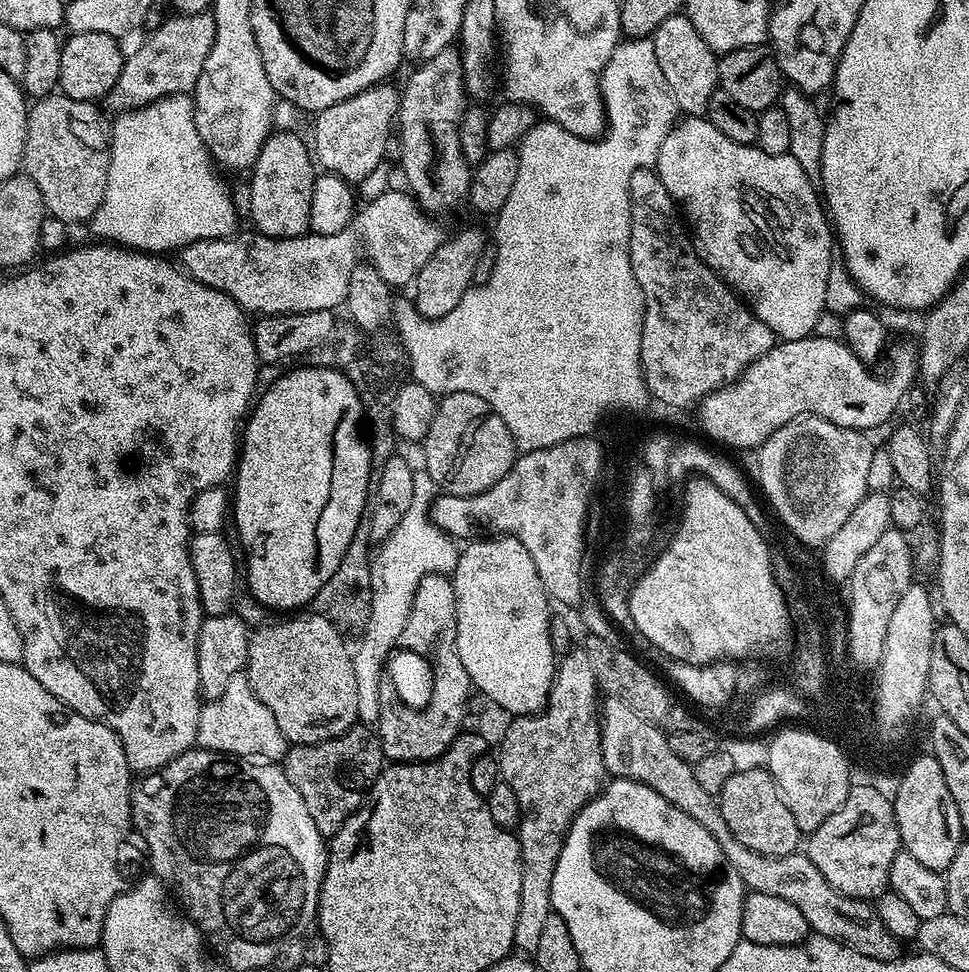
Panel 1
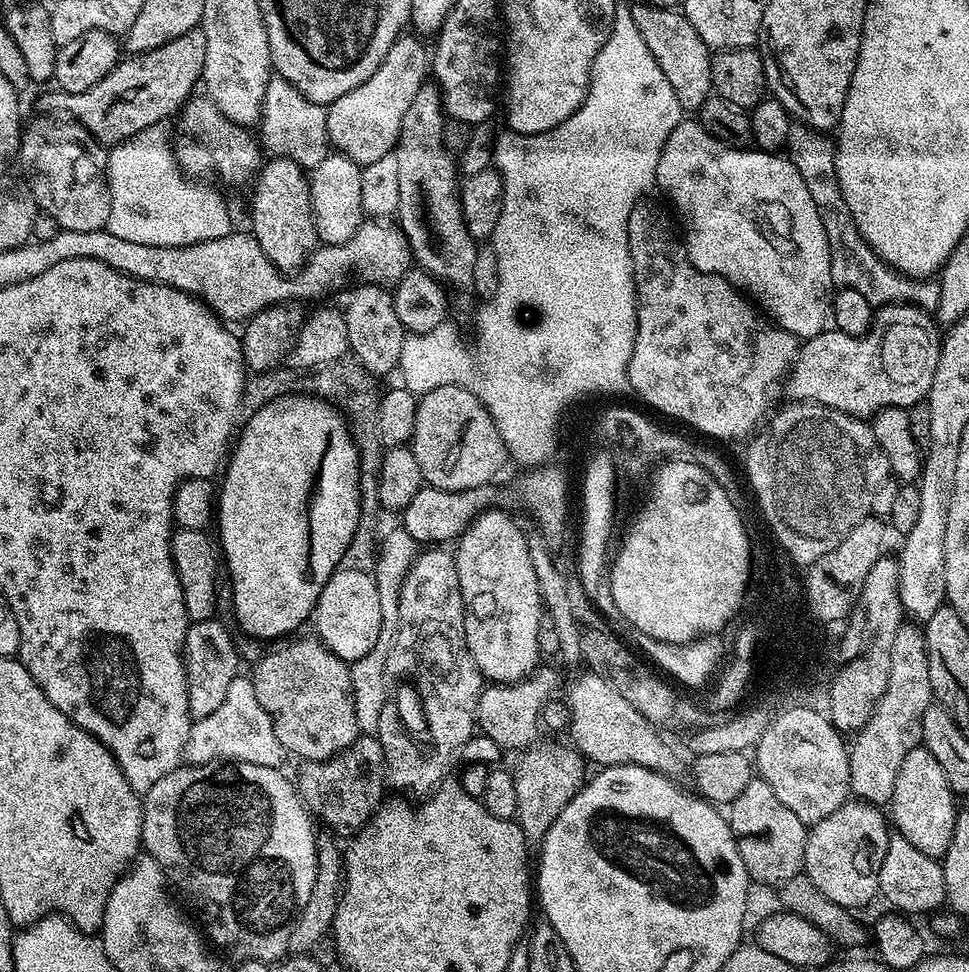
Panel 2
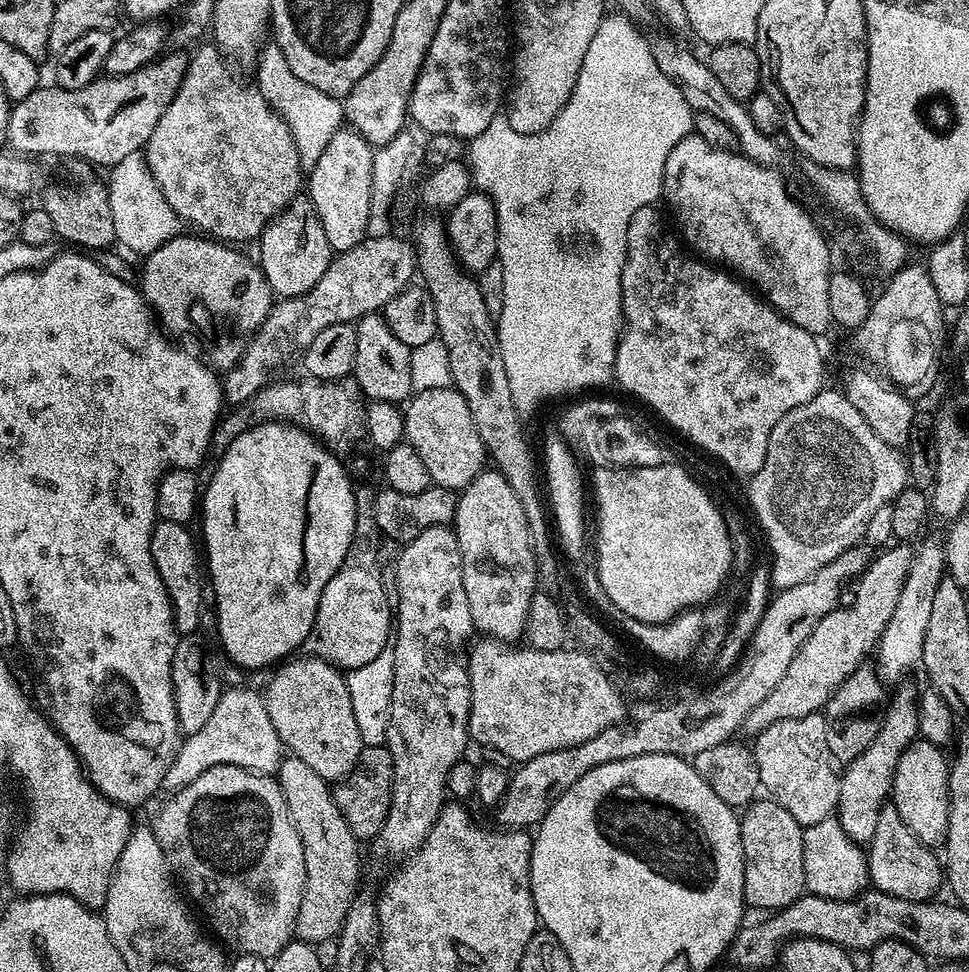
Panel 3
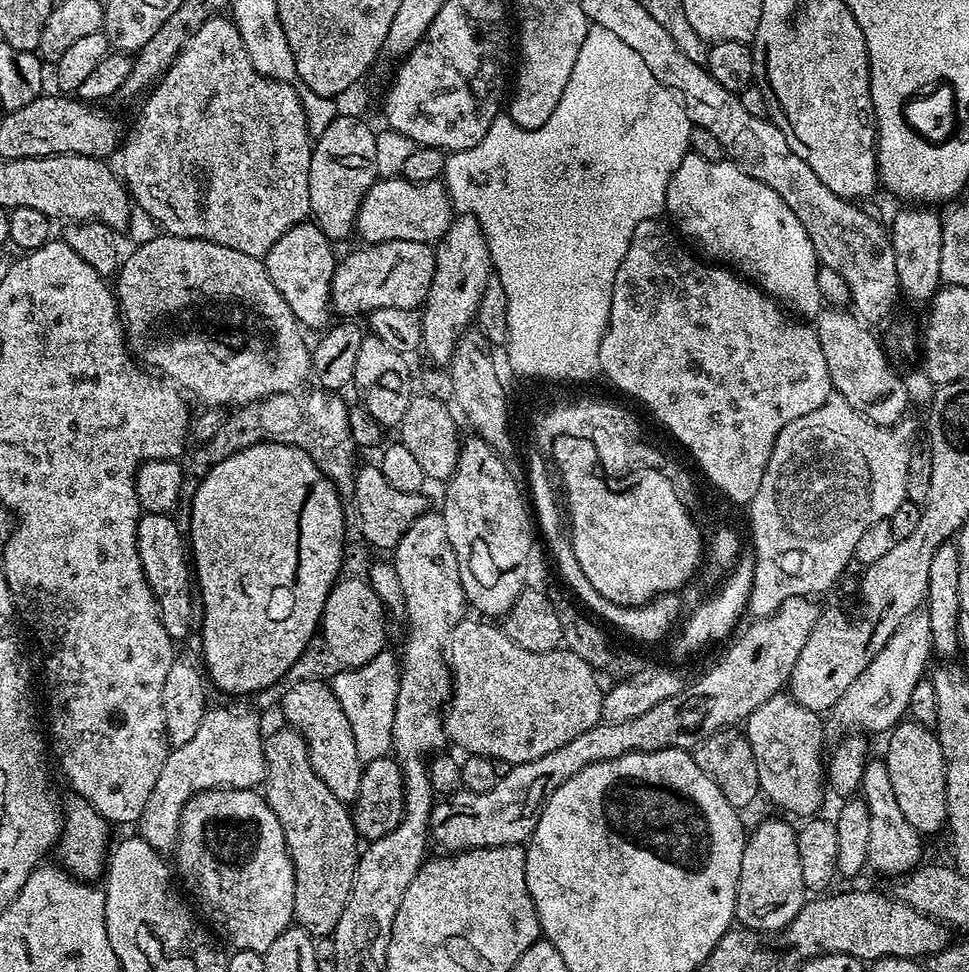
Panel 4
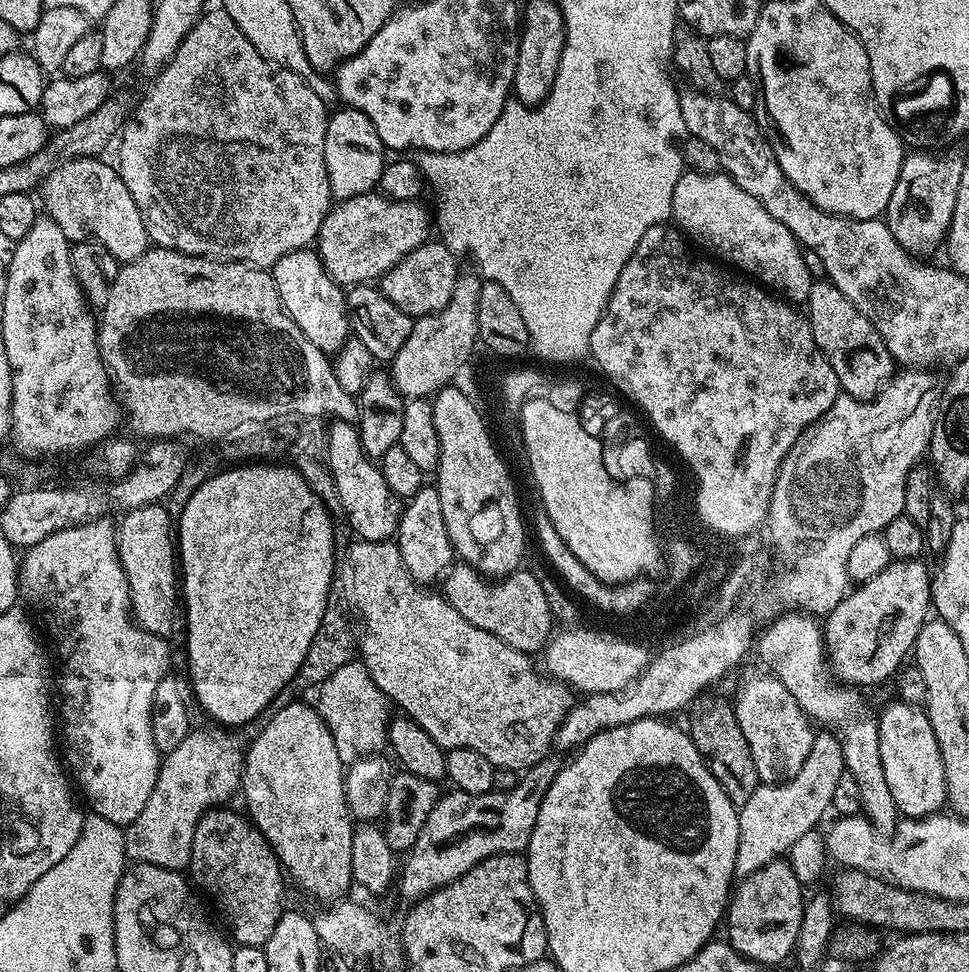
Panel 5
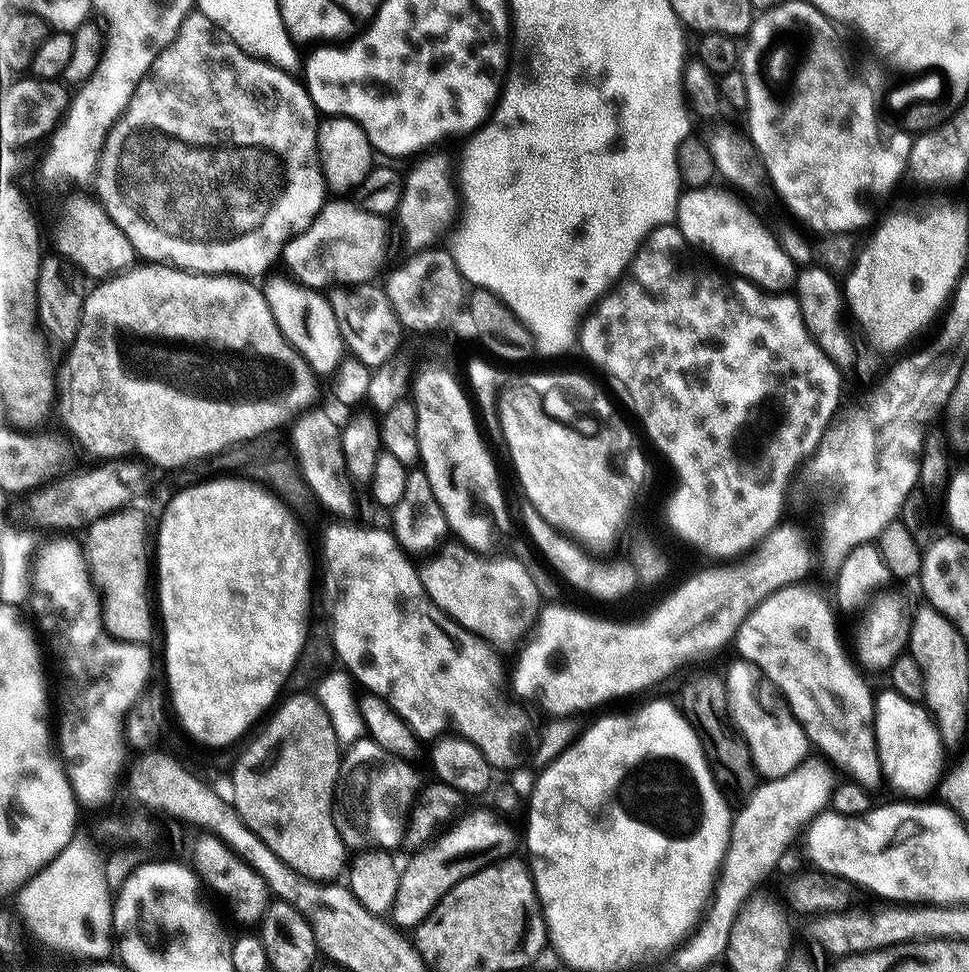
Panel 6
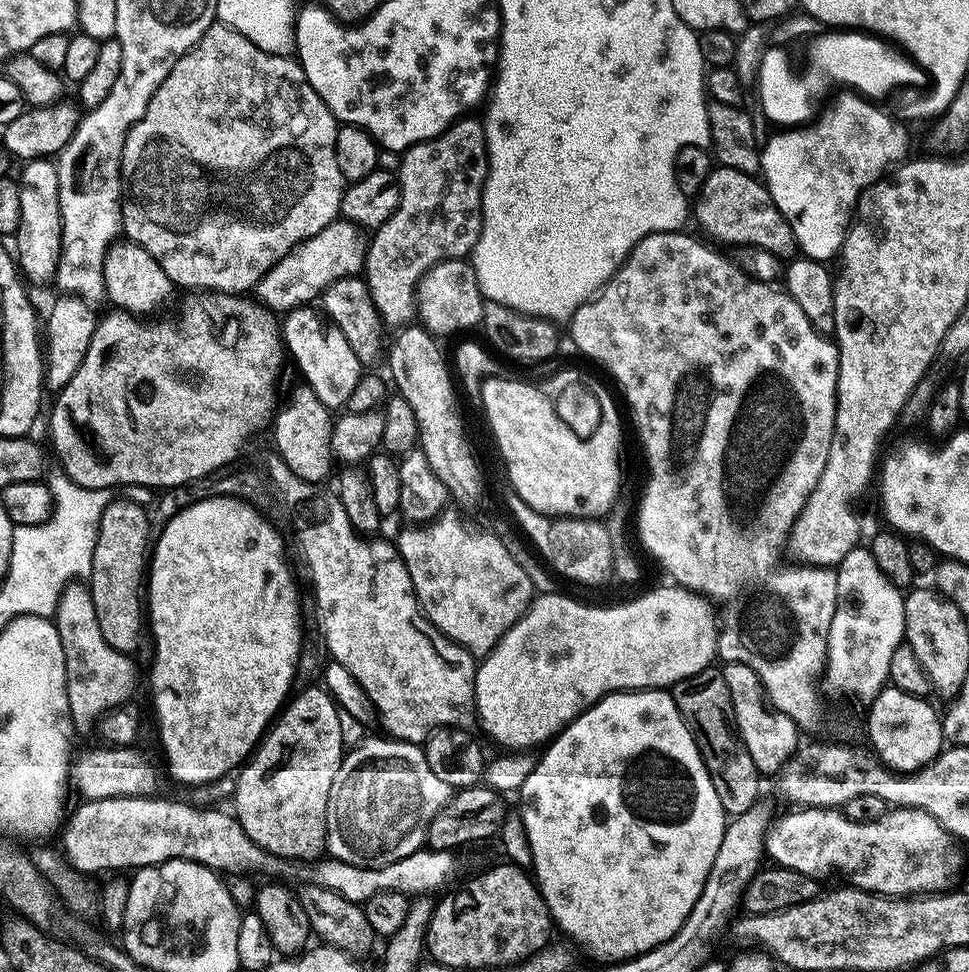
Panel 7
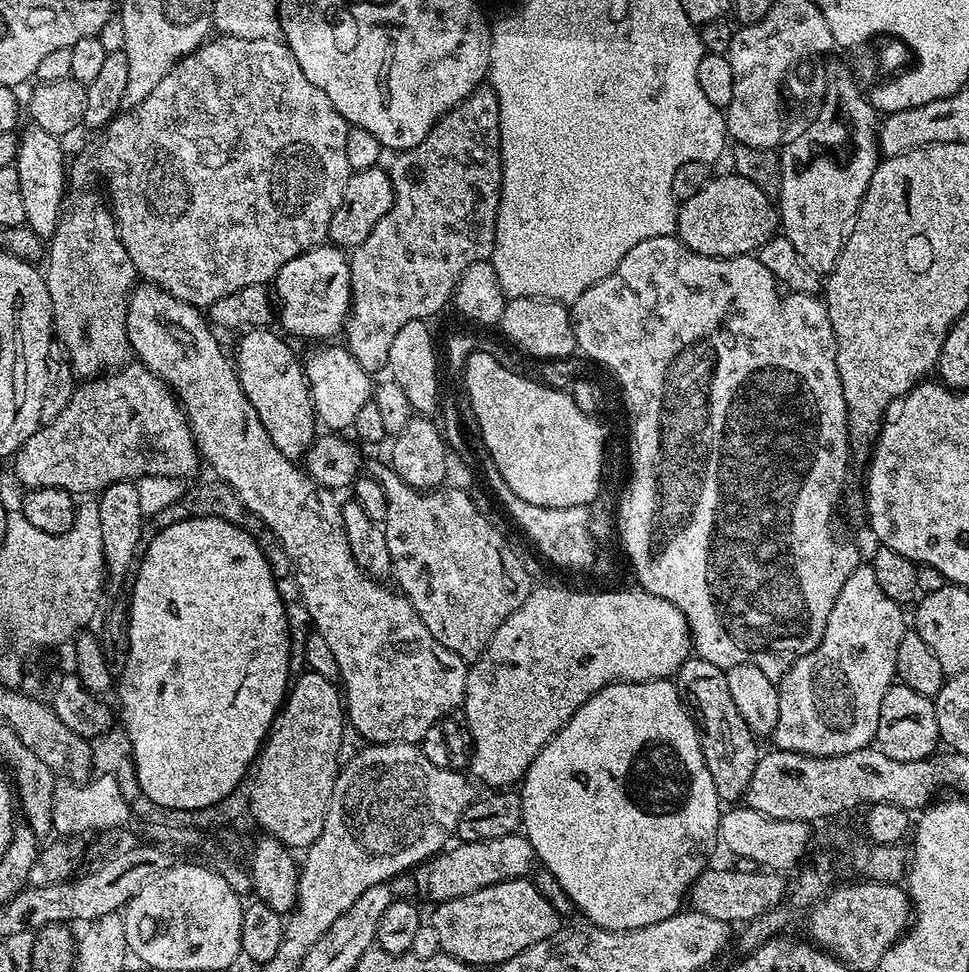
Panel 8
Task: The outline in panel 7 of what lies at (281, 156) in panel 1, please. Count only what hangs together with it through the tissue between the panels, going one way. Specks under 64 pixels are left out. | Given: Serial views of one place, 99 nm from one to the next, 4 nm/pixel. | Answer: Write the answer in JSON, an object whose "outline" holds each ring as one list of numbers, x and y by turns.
{"outline":[[301,306,283,317,283,347,289,357,292,355,296,359,304,375,303,383,318,394,318,402,325,404,329,410,340,410,347,405,350,394,354,394,354,386,358,386,362,365,350,342,346,342,346,334,342,334,342,330,338,330,338,326,325,319,317,309,316,312,312,306]]}

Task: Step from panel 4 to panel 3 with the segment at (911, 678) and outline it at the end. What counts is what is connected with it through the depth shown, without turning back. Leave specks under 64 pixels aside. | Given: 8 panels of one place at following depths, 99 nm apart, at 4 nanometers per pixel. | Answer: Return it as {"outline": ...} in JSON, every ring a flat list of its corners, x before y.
{"outline":[[924,544,915,549,912,565,906,574,906,582,902,586,902,594,898,598,898,606,880,636,880,643,874,656,880,659,878,675,885,685,899,685,904,675,911,668,919,669,924,659,924,639,926,626,930,623,930,609,934,603,934,590,938,590,938,582,946,576,946,552,936,544]]}

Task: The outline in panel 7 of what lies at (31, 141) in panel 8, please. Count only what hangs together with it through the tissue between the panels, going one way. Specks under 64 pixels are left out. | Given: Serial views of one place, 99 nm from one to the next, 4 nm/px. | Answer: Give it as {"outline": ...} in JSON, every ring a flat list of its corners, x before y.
{"outline":[[48,158,29,160,23,165,22,176,18,178,21,219,19,229,14,233,14,252,21,273,38,284,51,283,55,279,61,256,61,203,58,202,56,165,55,161]]}

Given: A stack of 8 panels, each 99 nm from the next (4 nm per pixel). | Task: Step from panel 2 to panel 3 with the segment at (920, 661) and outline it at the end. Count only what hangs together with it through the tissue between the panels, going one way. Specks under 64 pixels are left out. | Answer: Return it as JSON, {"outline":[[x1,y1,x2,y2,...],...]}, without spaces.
{"outline":[[901,687,896,697,887,701,880,720,880,729,874,736,874,742,858,758,854,758,843,769,838,790,836,812,842,830,854,843,866,846,874,838,874,829,878,827,878,814,882,814,884,805,889,803,892,795,892,783,898,762,902,754,911,746,918,736,917,689]]}

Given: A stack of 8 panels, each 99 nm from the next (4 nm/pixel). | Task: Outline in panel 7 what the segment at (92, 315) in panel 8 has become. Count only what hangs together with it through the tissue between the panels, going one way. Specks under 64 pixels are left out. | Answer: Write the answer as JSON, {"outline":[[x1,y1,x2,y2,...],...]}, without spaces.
{"outline":[[76,125,76,128,72,132,72,137,63,149,61,149,58,155,58,163,56,165,58,172,58,202,61,203,61,222,62,222,62,238,61,238,61,256,58,262,56,275,54,279,55,286,57,285,61,289,61,293,69,296,76,296,87,302,97,302,96,300,104,300,106,296,104,285,104,263,108,257,108,249,113,244,117,243,118,237,121,235,121,231,116,228,112,228,112,224,116,224,116,220,112,220,112,216,116,216,116,168,104,168,104,156,96,156,96,144,92,144,92,136,84,136,84,128]]}

